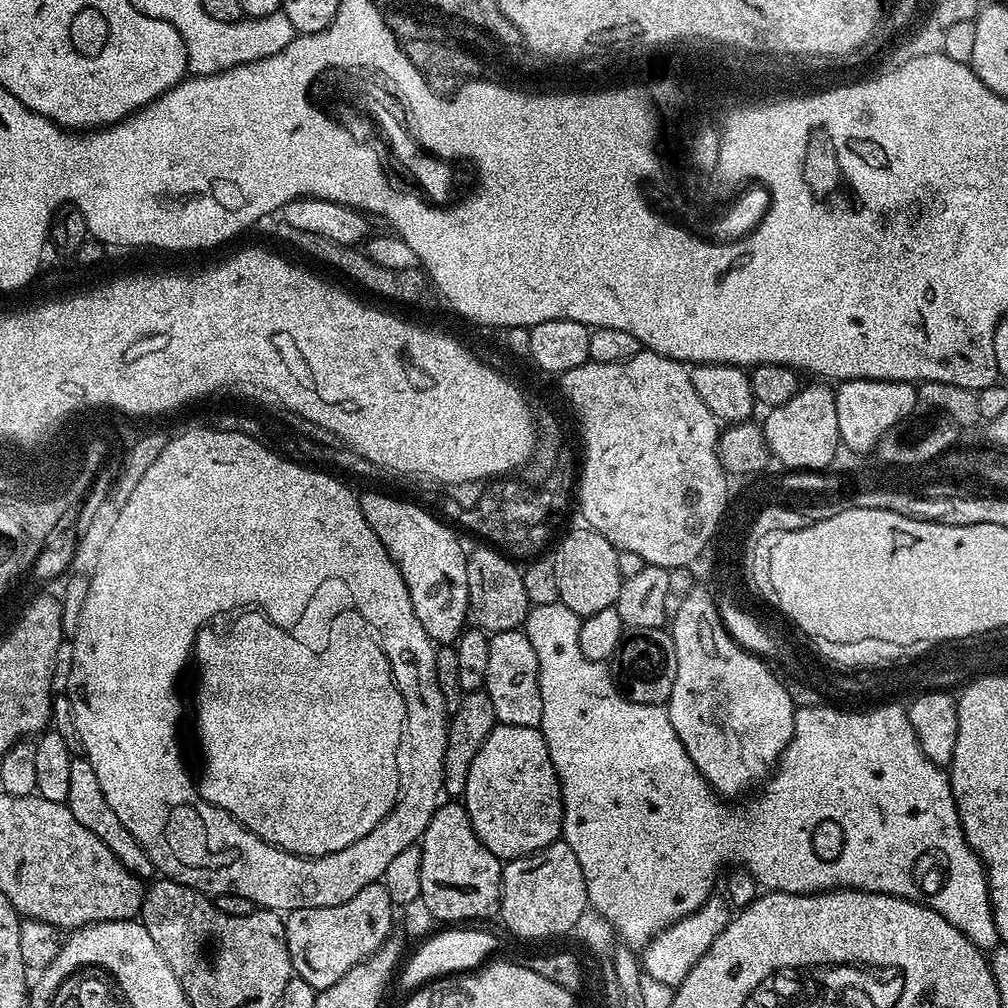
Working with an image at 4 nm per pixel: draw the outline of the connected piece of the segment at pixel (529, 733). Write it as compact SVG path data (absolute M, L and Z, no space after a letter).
M497 723L470 762L462 803L482 846L502 862L541 852L561 839L564 803L540 729Z

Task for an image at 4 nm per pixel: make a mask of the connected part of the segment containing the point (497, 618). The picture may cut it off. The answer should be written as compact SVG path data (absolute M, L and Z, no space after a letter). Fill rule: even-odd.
M480 546L467 553L468 565L466 566L466 582L468 583L468 607L471 619L475 627L491 634L493 632L505 632L517 630L523 625L528 616L529 602L526 598L526 586L524 585L524 573L518 567L515 568L513 561L503 551L492 546Z

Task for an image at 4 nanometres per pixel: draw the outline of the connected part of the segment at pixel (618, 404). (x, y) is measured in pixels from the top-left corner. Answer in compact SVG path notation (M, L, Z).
M641 350L634 358L626 362L591 362L582 366L574 366L574 370L566 370L559 373L560 392L568 399L576 420L580 423L580 436L584 439L584 469L578 472L578 494L580 490L580 512L584 515L583 523L593 528L602 538L606 538L617 550L634 550L638 558L642 558L645 564L653 564L659 568L672 568L672 544L676 544L676 558L678 568L691 565L691 560L696 560L704 552L708 543L712 544L714 537L710 535L713 526L696 526L706 522L696 522L696 508L710 508L710 510L723 509L727 496L730 495L730 486L712 486L712 474L726 474L720 465L720 455L716 449L720 445L721 425L715 416L706 410L702 398L698 398L698 390L694 390L692 373L679 360L671 360L669 356L663 356L657 352Z

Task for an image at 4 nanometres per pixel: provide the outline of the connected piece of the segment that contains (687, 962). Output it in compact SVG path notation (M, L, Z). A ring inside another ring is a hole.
M713 894L697 912L674 922L669 928L663 928L658 935L642 950L642 972L650 978L658 978L658 982L666 982L678 986L690 974L692 967L710 950L714 938L726 930L726 926L734 915L729 901L723 895Z

